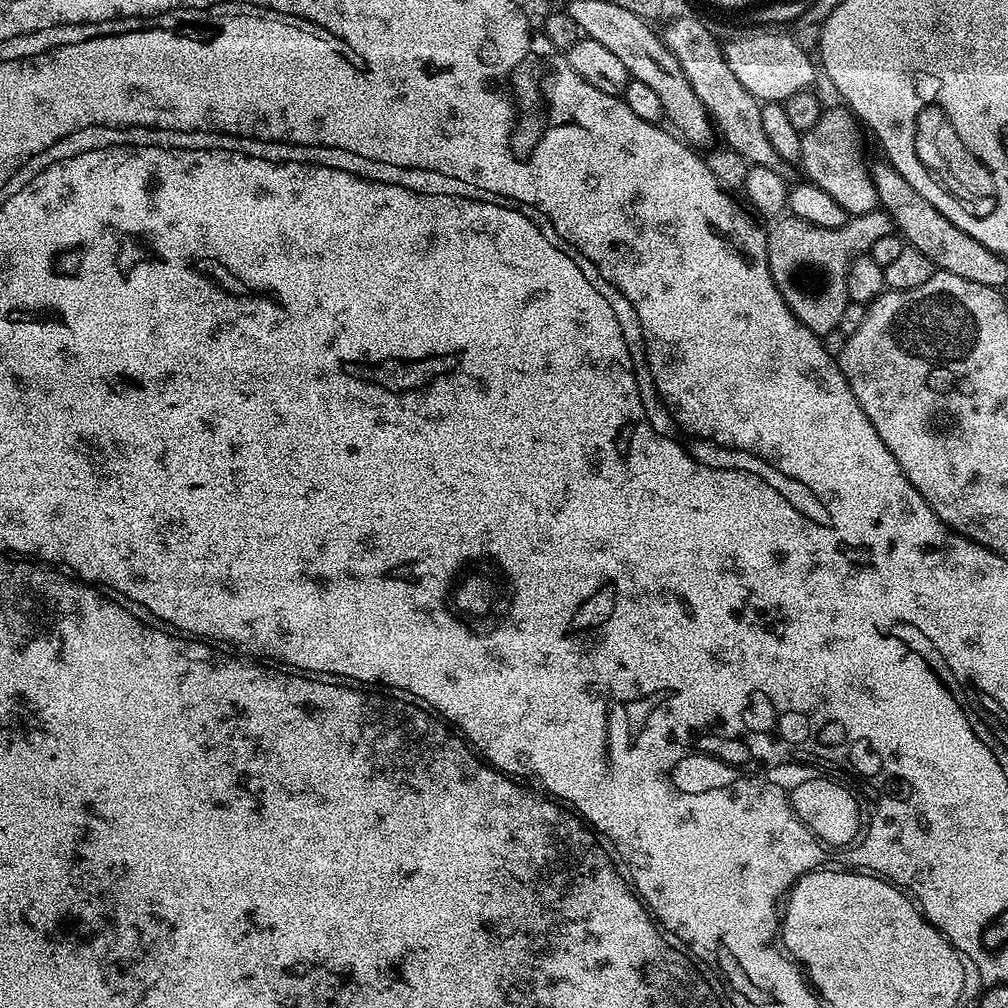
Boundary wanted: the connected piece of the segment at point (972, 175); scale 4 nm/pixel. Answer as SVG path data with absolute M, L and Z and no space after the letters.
M924 100L920 108L916 108L916 116L912 116L912 152L916 152L916 160L924 167L925 174L950 198L954 198L962 207L977 214L995 210L998 206L998 182L992 168L975 150L960 136L960 128L956 128L956 120L952 120L952 112L940 104L940 100Z

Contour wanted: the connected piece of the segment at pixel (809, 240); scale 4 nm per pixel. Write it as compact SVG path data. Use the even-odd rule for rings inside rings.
M877 210L867 212L861 216L853 216L848 223L840 228L823 228L810 226L810 222L802 222L796 216L788 214L777 219L767 229L768 234L768 265L770 274L774 278L774 286L782 294L782 298L790 306L790 310L811 332L823 338L830 332L839 329L842 310L850 303L848 298L848 271L857 256L871 253L874 242L878 238L893 235L894 225L887 212Z

